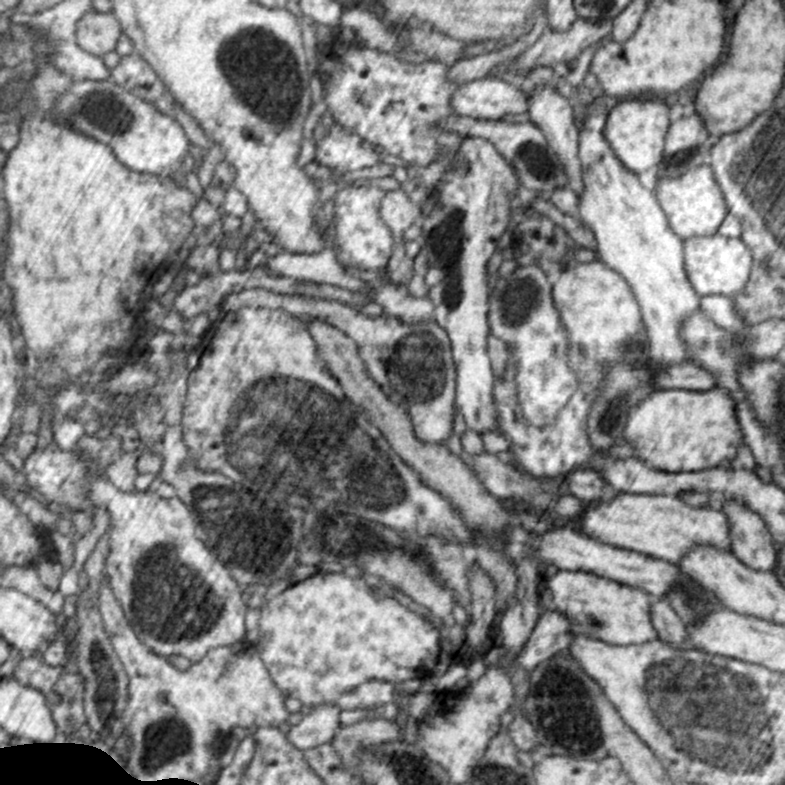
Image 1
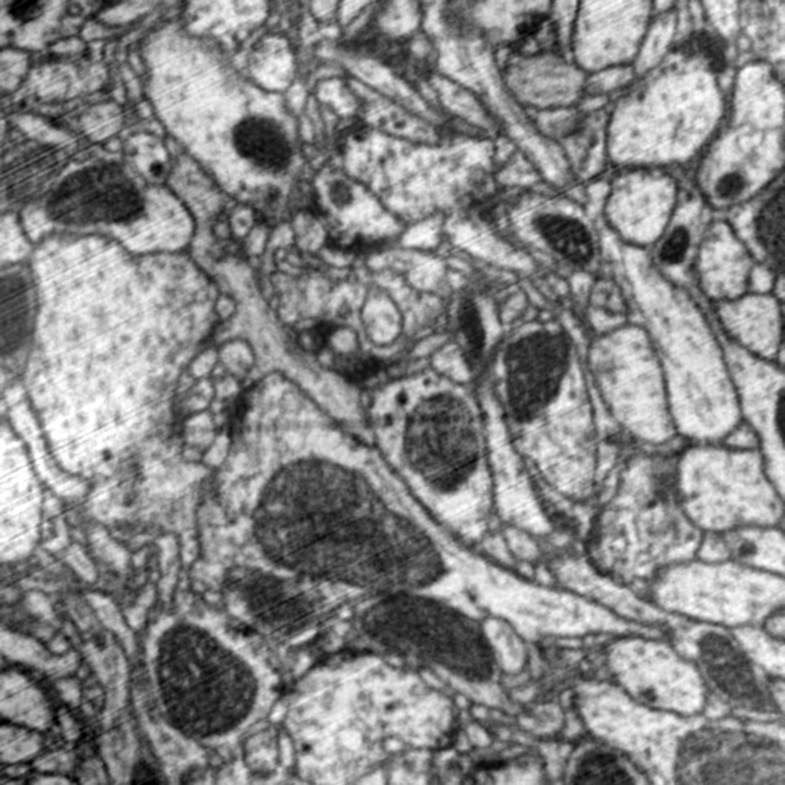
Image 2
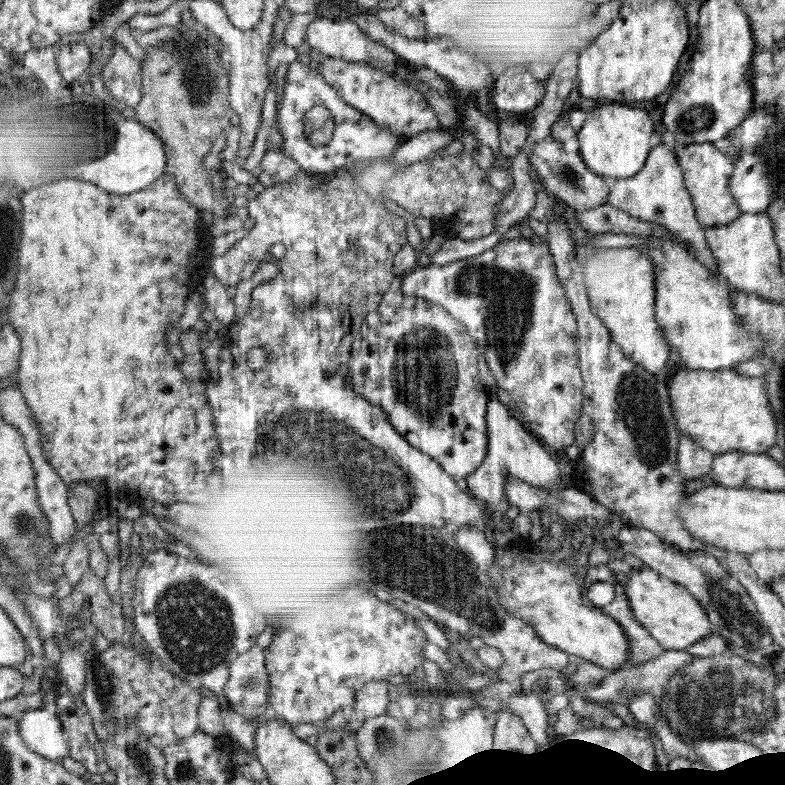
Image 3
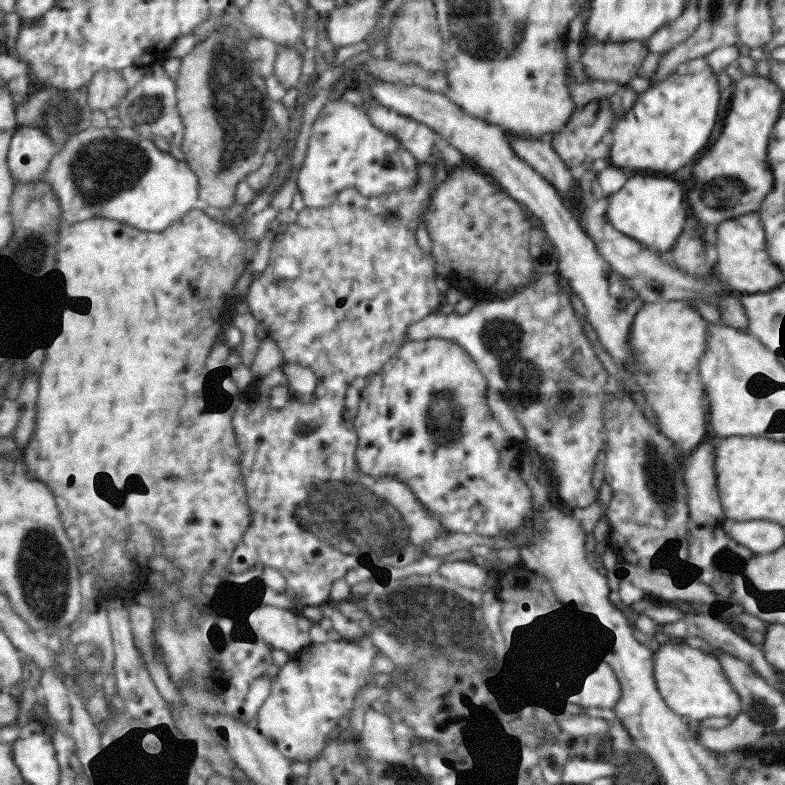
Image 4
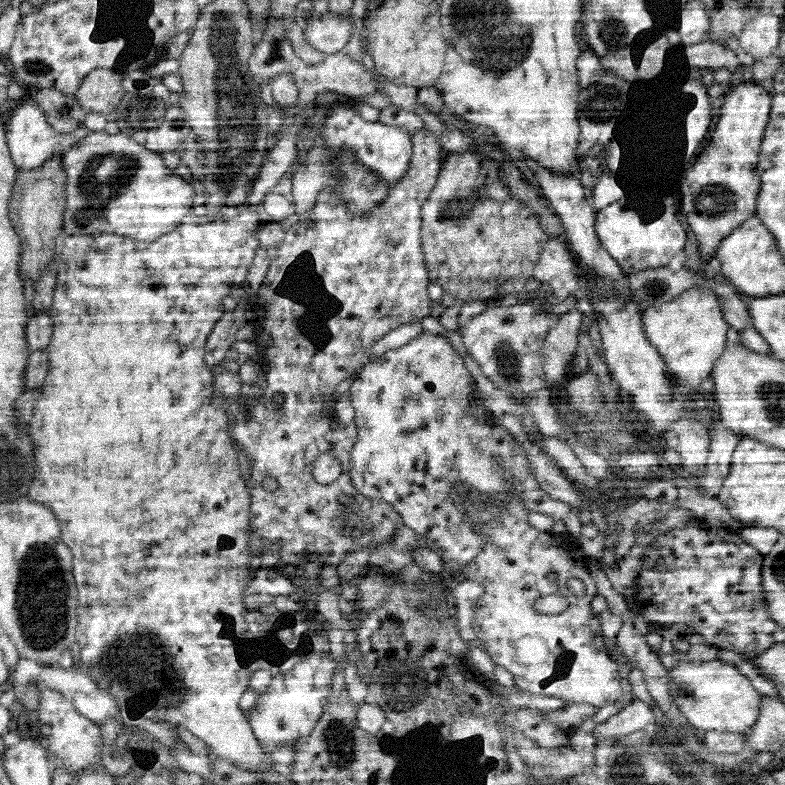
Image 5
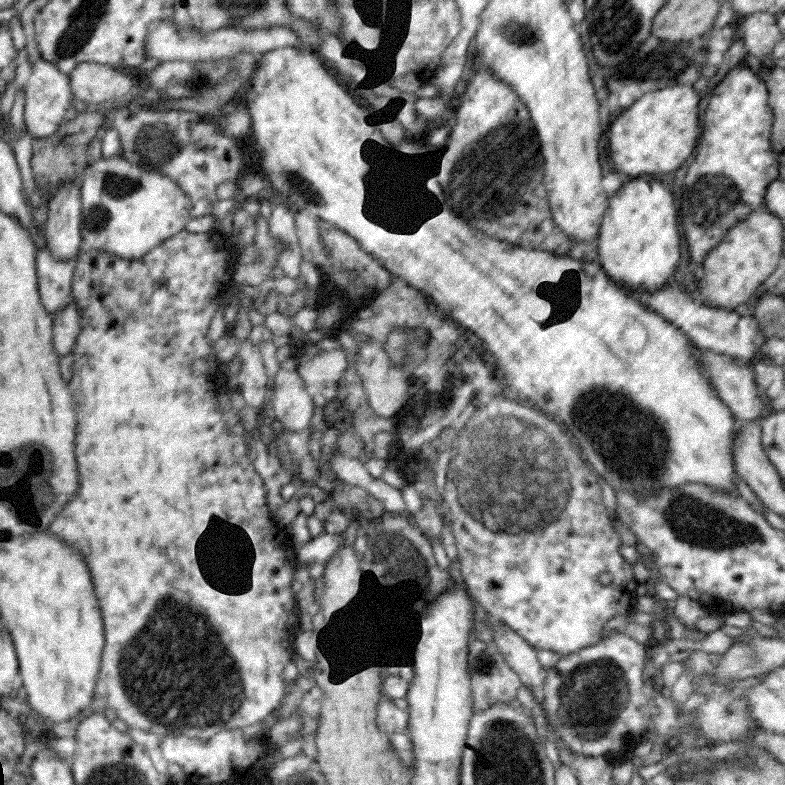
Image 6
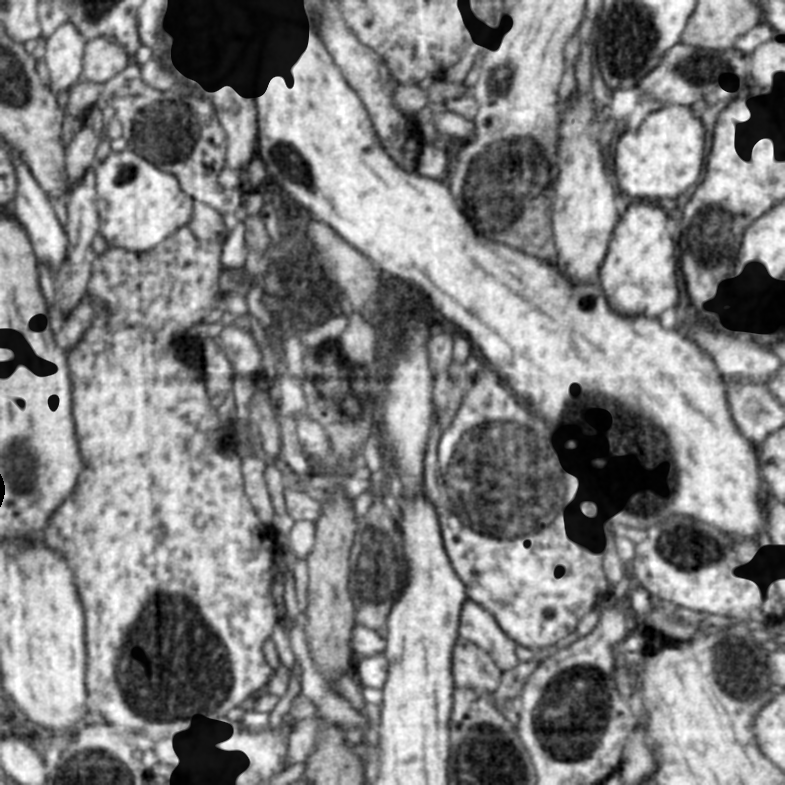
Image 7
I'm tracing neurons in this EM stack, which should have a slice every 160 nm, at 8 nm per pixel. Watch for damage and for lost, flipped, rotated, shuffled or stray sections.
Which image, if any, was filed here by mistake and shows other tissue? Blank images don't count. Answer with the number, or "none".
none

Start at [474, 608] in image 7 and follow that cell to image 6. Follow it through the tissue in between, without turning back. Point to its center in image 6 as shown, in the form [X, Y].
[520, 655]

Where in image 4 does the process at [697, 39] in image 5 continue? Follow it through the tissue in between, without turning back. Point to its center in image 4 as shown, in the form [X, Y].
[681, 30]

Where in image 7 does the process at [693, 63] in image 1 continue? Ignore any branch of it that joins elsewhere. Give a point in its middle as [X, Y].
[663, 159]

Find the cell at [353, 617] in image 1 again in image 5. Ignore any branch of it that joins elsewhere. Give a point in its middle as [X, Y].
[290, 709]

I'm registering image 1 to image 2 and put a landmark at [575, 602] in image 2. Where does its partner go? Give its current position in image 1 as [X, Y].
[546, 539]

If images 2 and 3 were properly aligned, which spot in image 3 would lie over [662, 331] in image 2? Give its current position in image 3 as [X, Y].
[642, 253]

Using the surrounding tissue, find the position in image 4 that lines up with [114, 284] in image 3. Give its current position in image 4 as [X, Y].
[143, 311]

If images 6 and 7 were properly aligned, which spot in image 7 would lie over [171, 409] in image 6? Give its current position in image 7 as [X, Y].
[169, 392]

